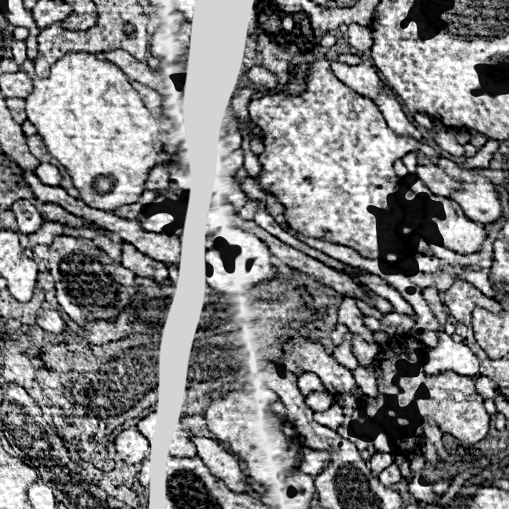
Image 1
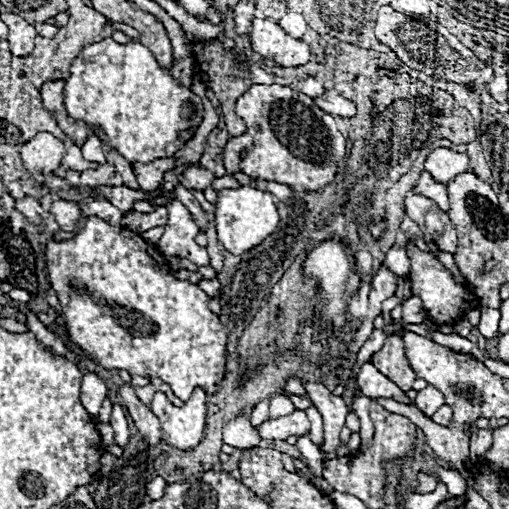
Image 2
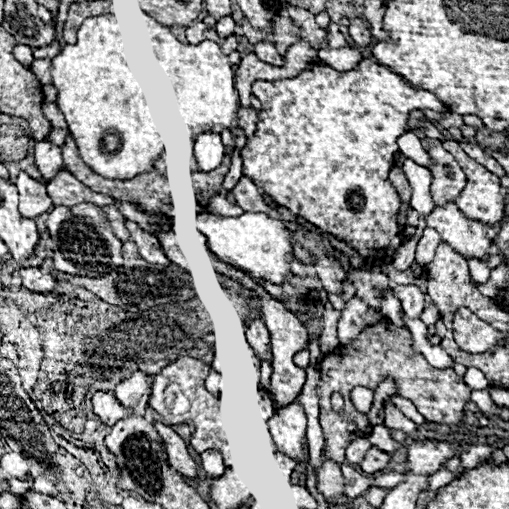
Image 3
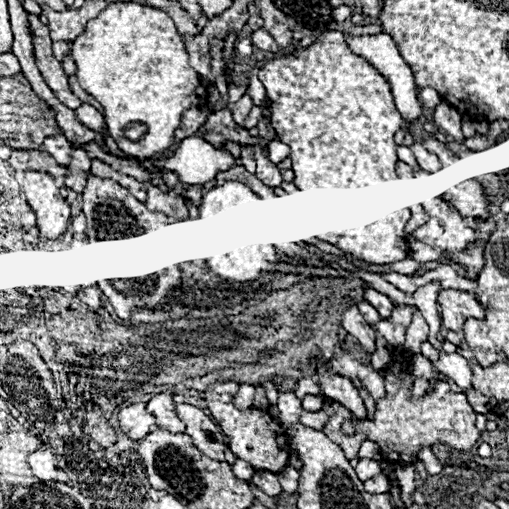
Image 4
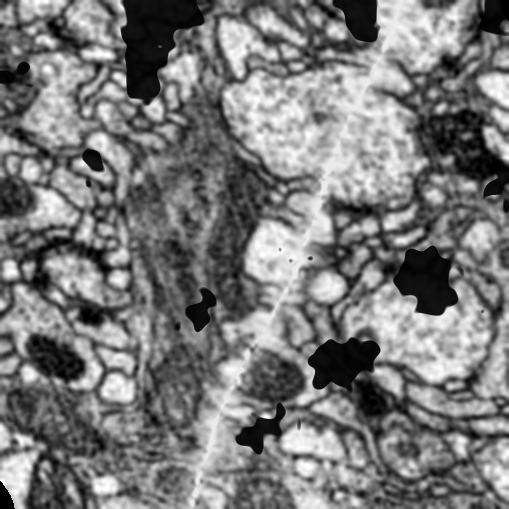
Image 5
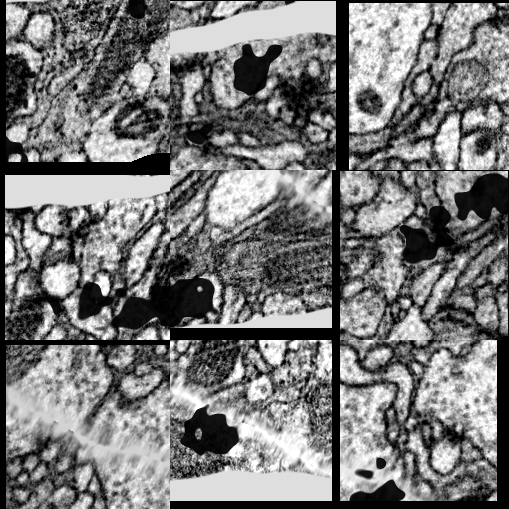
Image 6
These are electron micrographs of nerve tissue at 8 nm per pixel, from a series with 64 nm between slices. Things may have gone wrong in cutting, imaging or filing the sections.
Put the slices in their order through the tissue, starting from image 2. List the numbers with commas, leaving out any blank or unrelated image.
2, 5, 4, 1, 6, 3

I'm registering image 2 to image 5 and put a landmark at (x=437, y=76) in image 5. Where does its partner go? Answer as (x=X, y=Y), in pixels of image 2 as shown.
(x=9, y=325)

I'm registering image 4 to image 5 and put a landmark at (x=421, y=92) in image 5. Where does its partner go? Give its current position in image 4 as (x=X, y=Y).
(x=363, y=27)

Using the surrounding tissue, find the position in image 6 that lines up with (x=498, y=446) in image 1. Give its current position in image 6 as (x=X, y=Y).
(x=201, y=117)

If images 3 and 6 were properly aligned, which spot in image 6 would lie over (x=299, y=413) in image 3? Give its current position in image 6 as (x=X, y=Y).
(x=48, y=254)

